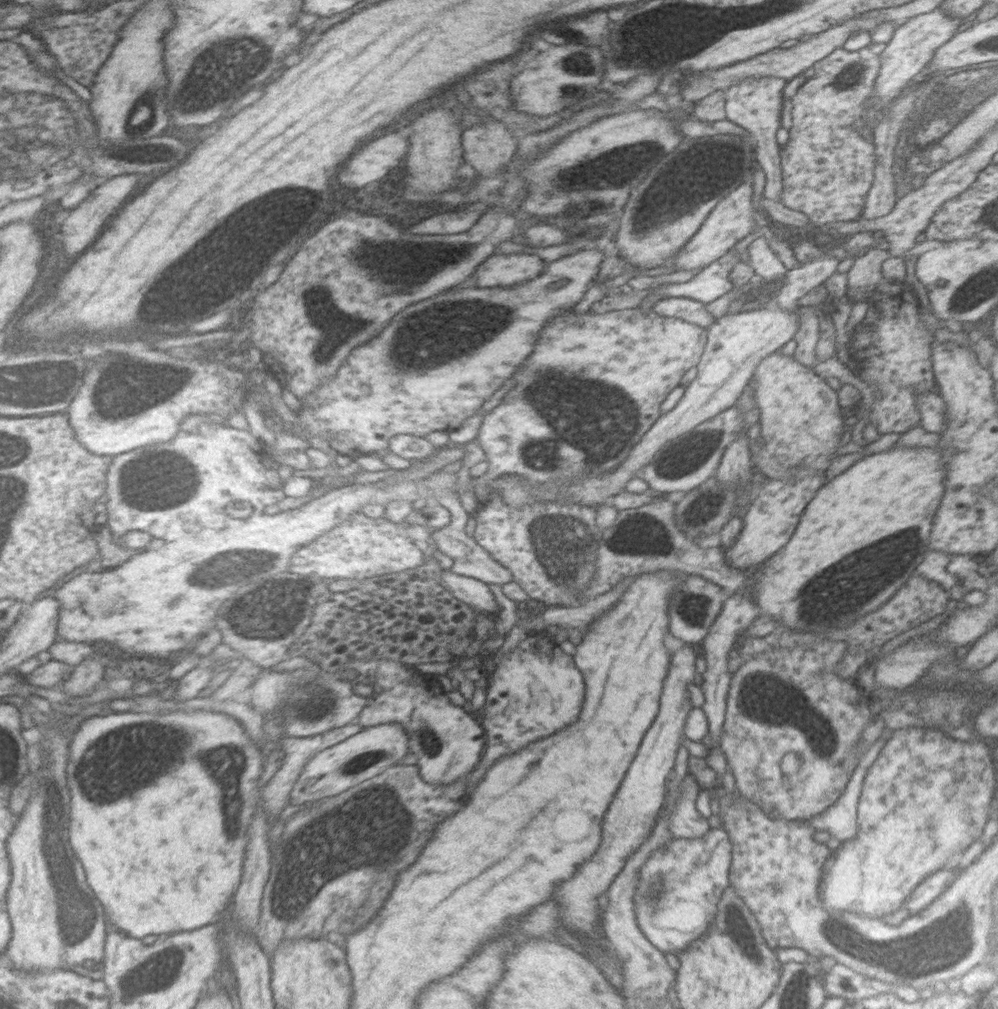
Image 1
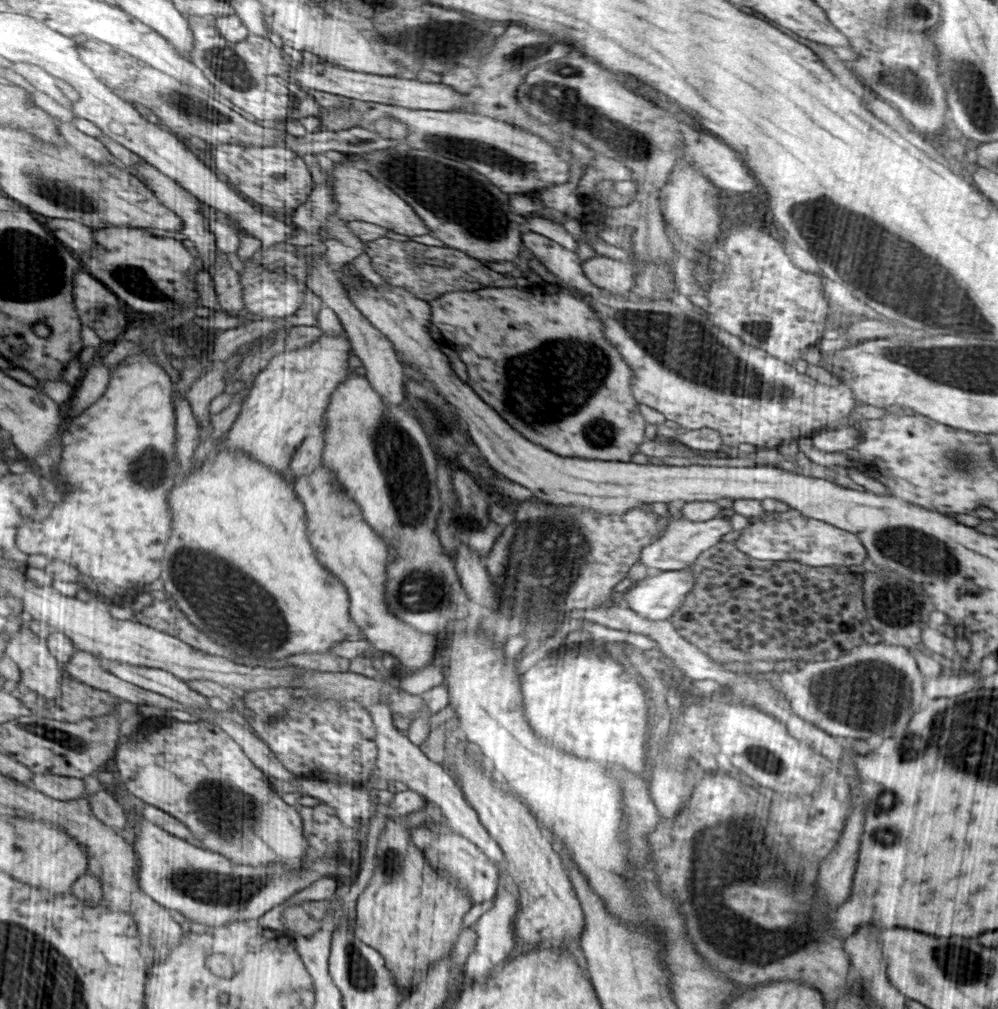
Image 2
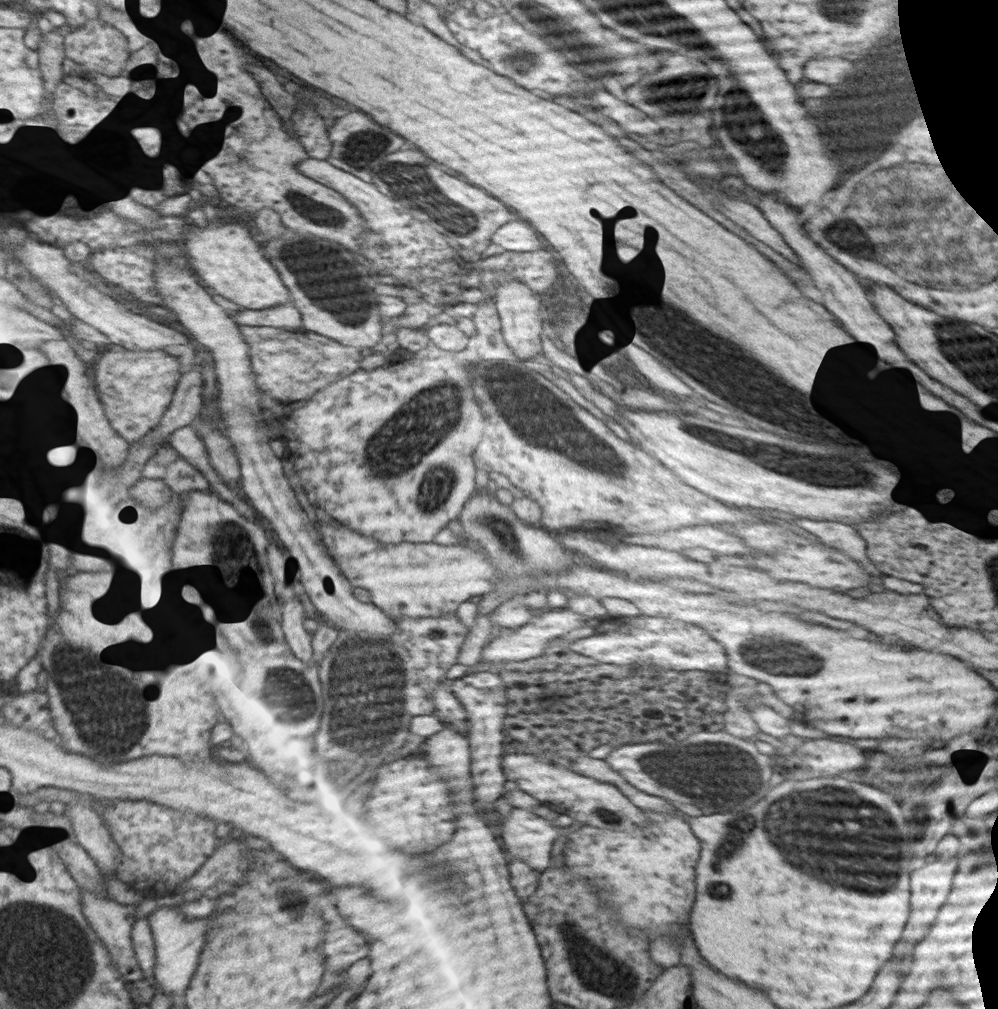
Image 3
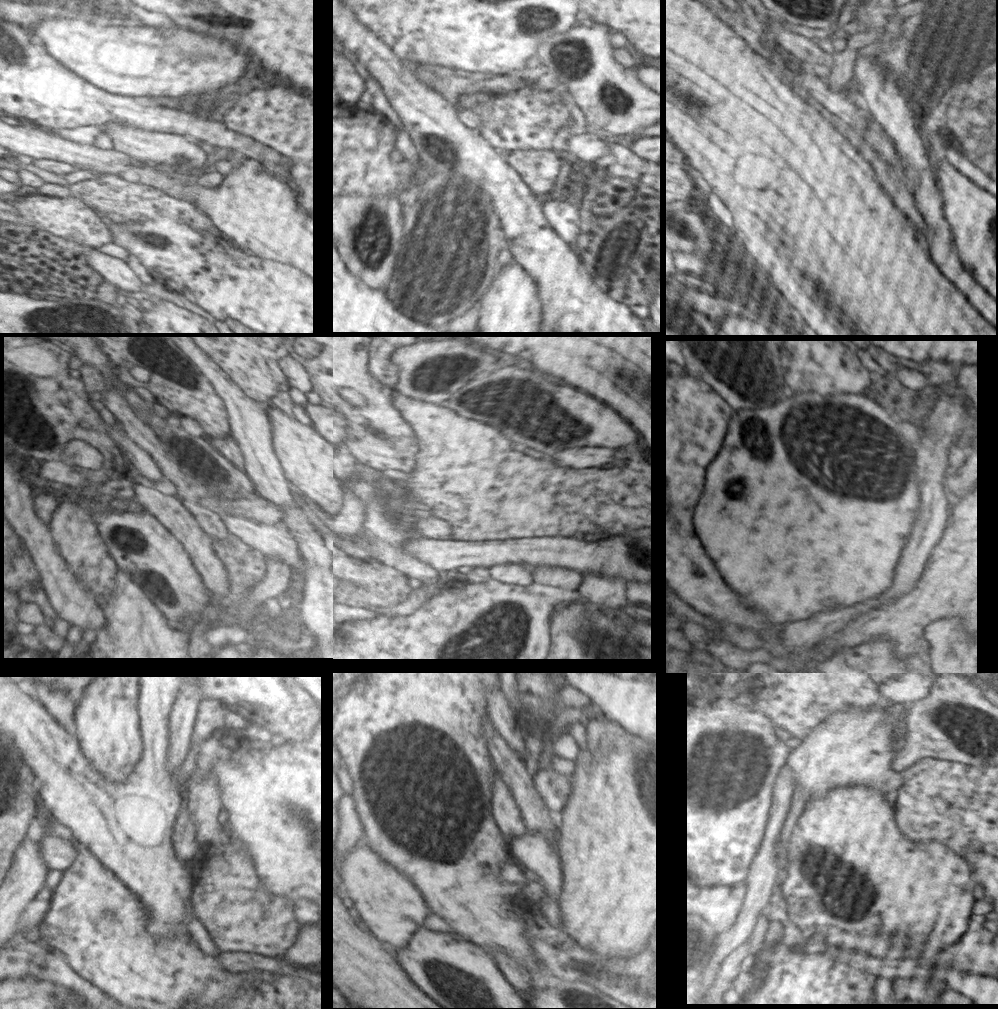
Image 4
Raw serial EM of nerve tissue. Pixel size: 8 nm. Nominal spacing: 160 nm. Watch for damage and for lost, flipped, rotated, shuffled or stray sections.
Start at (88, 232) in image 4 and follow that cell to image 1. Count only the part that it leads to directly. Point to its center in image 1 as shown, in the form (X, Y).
(372, 545)

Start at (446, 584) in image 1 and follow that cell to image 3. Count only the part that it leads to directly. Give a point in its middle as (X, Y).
(479, 692)

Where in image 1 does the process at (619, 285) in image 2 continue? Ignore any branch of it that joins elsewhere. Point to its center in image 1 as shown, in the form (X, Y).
(503, 271)

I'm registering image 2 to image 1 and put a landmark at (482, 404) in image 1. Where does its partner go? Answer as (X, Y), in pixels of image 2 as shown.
(637, 397)

